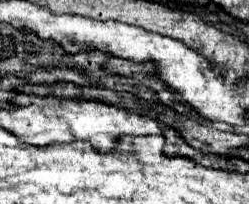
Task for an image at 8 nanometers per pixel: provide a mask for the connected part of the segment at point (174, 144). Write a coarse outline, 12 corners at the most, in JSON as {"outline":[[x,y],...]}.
{"outline":[[165,129],[167,153],[191,155],[177,131]]}

